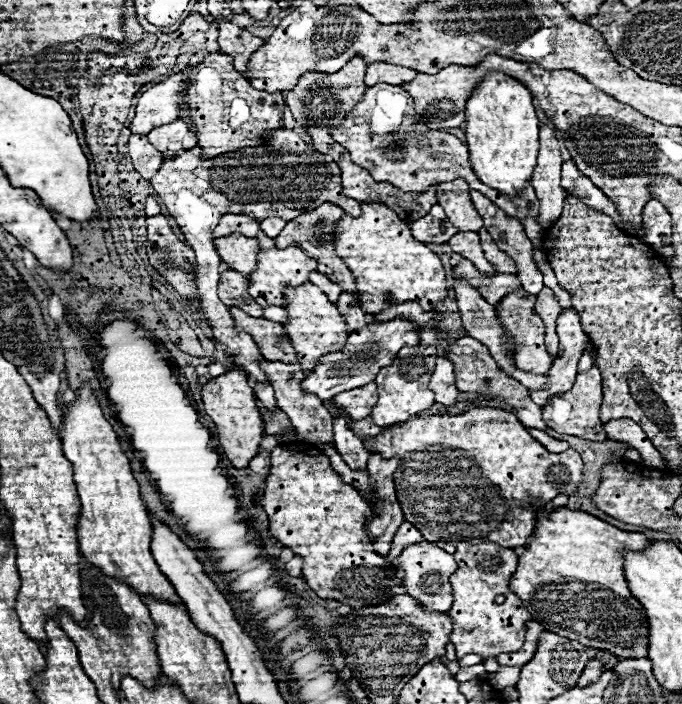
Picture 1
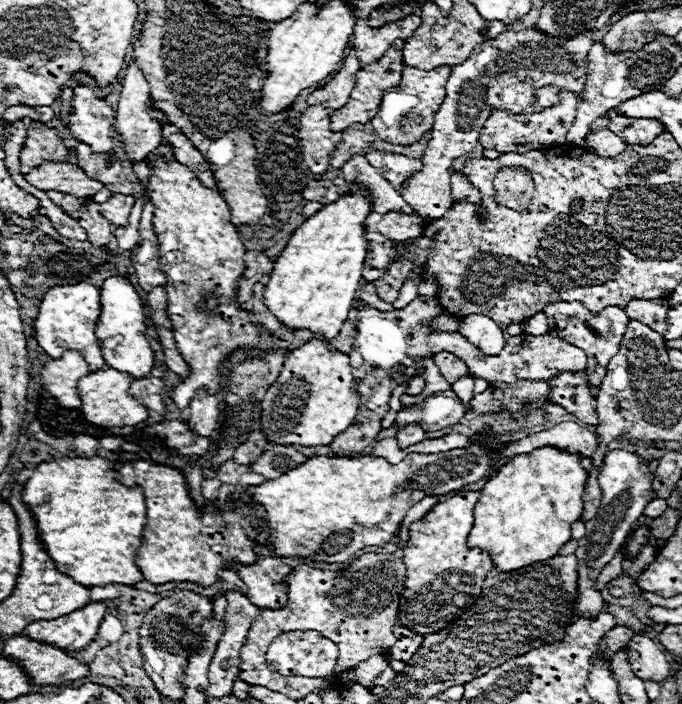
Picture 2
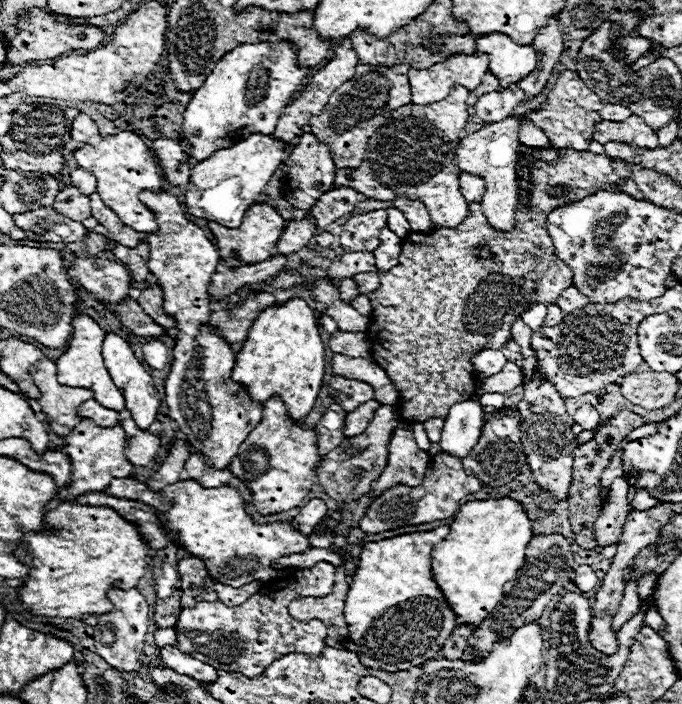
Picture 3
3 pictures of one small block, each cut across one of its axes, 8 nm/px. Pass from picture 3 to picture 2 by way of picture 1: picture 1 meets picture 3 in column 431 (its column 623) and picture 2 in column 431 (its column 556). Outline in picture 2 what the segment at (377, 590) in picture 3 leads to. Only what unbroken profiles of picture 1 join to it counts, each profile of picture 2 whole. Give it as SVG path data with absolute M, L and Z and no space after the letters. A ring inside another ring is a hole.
M458 492L446 496L442 502L418 522L410 524L408 542L402 548L402 560L406 566L404 592L400 598L400 626L426 636L444 630L452 620L460 618L476 600L482 590L482 582L492 570L492 560L480 550L468 550L466 536L474 524L474 504L480 492Z

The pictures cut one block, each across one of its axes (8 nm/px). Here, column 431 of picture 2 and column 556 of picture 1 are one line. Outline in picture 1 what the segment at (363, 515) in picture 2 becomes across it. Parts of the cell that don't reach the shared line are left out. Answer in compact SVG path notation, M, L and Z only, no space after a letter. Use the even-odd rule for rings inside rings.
M468 408L466 414L460 416L428 416L392 424L386 432L374 436L372 442L366 442L366 448L384 458L402 458L402 466L394 474L396 494L404 518L412 522L428 542L480 538L504 548L524 546L534 532L538 510L558 494L572 496L582 478L580 454L576 450L568 448L560 454L548 452L528 434L516 414L498 408Z

